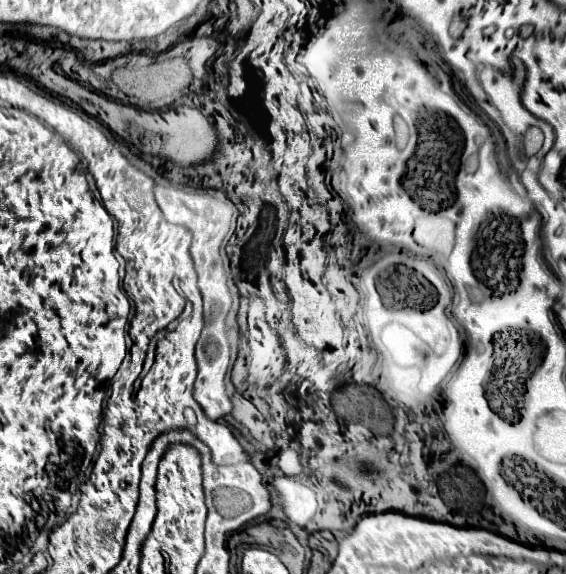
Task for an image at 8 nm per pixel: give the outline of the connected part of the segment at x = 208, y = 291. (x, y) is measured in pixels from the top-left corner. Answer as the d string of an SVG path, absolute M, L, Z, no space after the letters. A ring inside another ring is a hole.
M156 186L156 202L160 204L164 216L172 224L182 224L192 232L192 260L196 264L198 274L198 286L204 298L204 318L206 326L202 330L202 336L196 344L196 364L198 364L198 378L194 384L194 398L202 406L202 410L208 414L210 420L220 420L232 410L232 402L226 396L224 388L224 376L230 364L230 340L226 330L226 316L232 306L232 294L226 284L226 270L220 258L220 246L232 226L232 222L238 216L236 206L228 198L216 196L212 190L204 192L184 192L178 188L166 188Z

